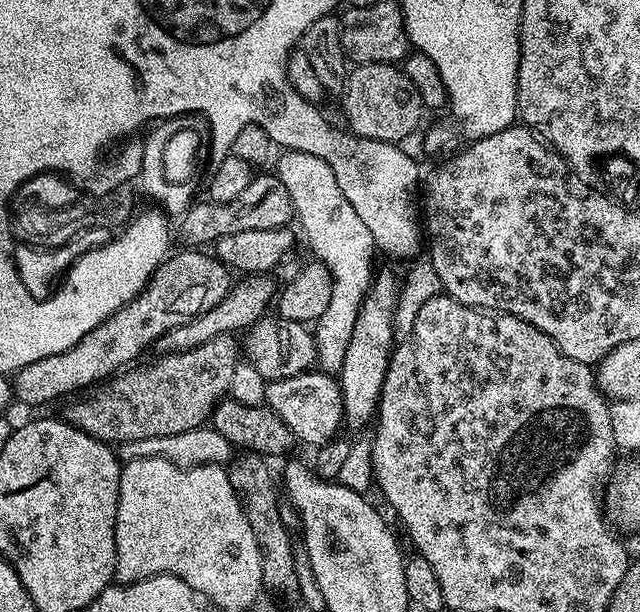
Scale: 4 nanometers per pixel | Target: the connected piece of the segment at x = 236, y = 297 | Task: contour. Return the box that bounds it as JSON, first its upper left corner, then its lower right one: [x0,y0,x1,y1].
[153,273,277,356]

